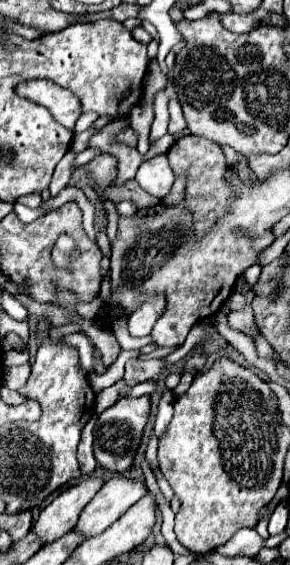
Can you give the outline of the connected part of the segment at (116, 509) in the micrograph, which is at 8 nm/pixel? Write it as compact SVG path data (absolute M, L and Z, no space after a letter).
M121 476L111 478L83 508L79 522L75 524L75 532L79 532L85 540L99 536L145 494L147 486L141 480L131 480Z

